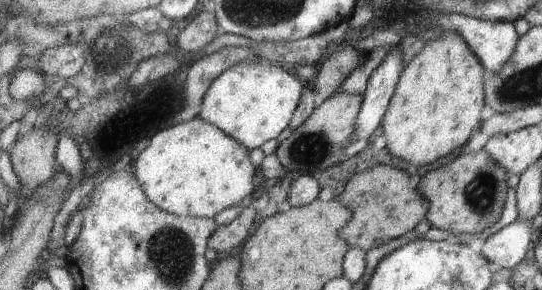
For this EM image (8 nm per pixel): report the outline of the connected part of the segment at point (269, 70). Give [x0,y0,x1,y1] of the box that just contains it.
[199,62,304,150]

